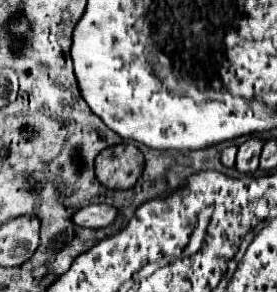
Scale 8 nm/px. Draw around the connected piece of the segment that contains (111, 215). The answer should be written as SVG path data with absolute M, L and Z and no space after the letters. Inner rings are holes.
M89 205L79 209L71 221L77 227L87 227L87 229L99 229L99 227L107 227L109 223L113 223L117 217L117 209L111 205Z

